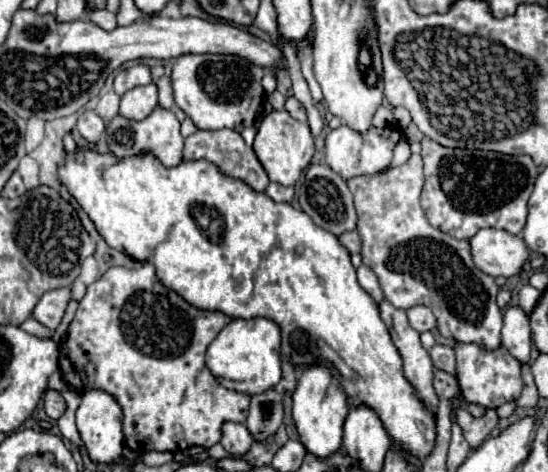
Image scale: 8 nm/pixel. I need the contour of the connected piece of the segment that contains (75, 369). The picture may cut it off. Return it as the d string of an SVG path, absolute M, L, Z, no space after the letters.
M145 262L139 270L129 270L129 268L109 268L97 282L93 282L87 288L85 298L79 302L77 314L73 318L73 322L69 324L69 334L61 344L61 354L59 354L59 368L63 378L79 392L87 392L87 390L105 390L109 394L113 394L117 398L117 402L123 408L125 420L123 420L123 436L125 436L125 446L137 454L145 454L151 450L157 452L183 452L191 446L203 446L203 448L211 448L215 444L221 442L223 436L223 424L225 422L243 422L247 418L247 408L249 408L249 396L235 392L235 390L227 390L223 388L217 378L207 370L205 366L205 352L209 348L209 344L217 338L217 334L231 322L229 316L225 316L223 312L209 312L209 310L199 310L193 308L191 304L187 304L177 292L167 290L155 276L155 266Z

